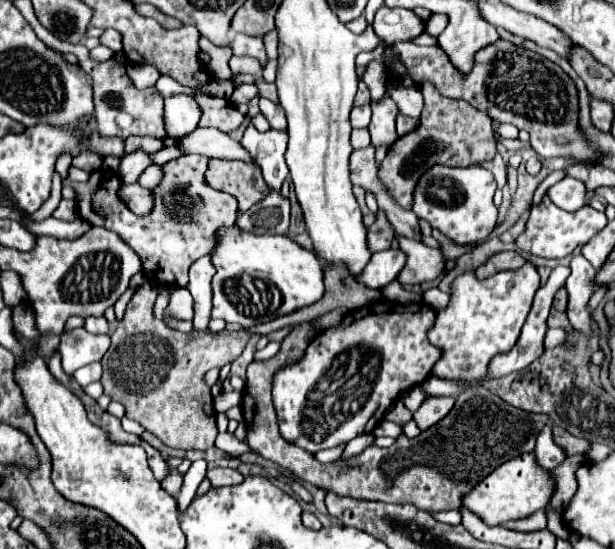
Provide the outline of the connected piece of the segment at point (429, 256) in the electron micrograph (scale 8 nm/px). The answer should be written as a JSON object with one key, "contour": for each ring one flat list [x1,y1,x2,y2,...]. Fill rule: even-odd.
{"contour":[[395,234,395,238,399,242,399,248,407,256,405,266,397,276,401,284,423,284,427,280,435,280,441,274,441,270,445,268,441,250,429,248,423,242,405,238,401,234]]}

